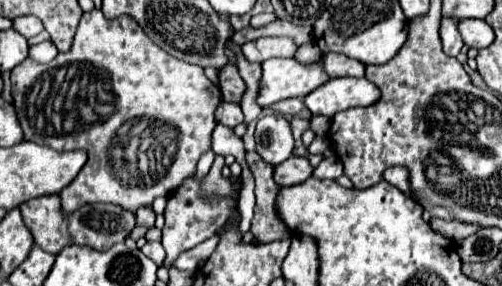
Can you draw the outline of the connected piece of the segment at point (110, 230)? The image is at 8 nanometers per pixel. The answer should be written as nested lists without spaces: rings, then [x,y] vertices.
[[[51,194],[51,196],[39,196],[33,198],[25,204],[19,206],[25,224],[29,226],[35,244],[41,246],[45,252],[49,254],[57,254],[61,252],[61,248],[69,246],[69,244],[85,244],[97,250],[105,250],[109,246],[113,246],[115,242],[123,242],[131,230],[135,228],[135,214],[133,212],[123,212],[123,208],[115,206],[115,204],[85,204],[83,210],[67,214],[61,208],[61,198],[59,194]]]

